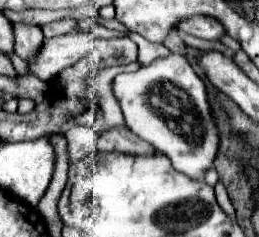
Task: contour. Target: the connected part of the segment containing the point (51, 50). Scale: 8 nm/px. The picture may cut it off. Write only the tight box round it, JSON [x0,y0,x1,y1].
[28,32,94,80]

